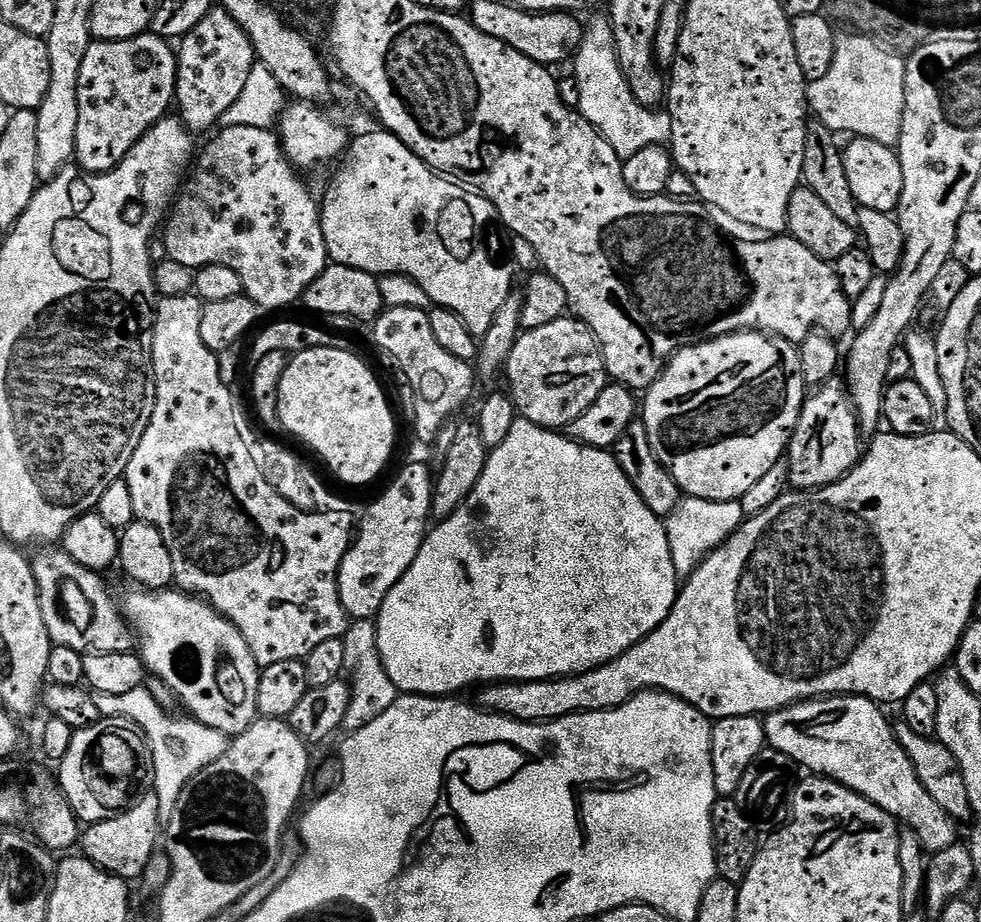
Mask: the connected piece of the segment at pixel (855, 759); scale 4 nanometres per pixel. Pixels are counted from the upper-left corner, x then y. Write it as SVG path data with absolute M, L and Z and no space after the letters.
M826 696L814 700L801 700L771 713L764 720L764 735L771 747L786 754L801 769L809 768L809 773L826 776L829 780L837 780L842 786L865 796L874 806L878 806L886 814L890 814L903 827L914 830L924 844L924 851L935 854L946 850L951 844L957 843L957 821L952 819L930 794L926 794L926 786L918 782L918 774L902 746L896 741L893 725L888 725L884 717L885 709L877 701L868 700L864 696Z

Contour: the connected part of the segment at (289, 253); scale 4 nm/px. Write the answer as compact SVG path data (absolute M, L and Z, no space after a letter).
M221 127L212 138L201 152L199 149L194 167L163 225L162 239L167 259L193 270L204 268L207 264L221 264L234 270L240 279L243 295L249 296L257 309L284 308L295 300L297 303L310 282L314 282L314 278L318 278L318 274L322 274L330 263L317 197L312 197L311 190L300 177L303 175L288 161L279 135L273 129Z

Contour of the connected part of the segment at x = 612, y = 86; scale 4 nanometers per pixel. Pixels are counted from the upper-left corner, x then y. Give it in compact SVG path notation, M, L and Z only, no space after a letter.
M600 14L584 24L584 37L576 51L574 77L579 89L581 116L590 122L610 142L610 146L621 158L628 160L638 150L655 144L664 146L672 139L672 118L667 111L647 108L634 98L626 78L622 78L622 66L618 66L618 50L614 46L614 30L607 15Z

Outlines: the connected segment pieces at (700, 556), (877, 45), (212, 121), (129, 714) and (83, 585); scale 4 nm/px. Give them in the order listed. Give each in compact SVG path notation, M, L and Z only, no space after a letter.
M697 496L681 499L678 507L664 520L677 577L691 576L714 549L720 548L740 529L745 519L739 500L703 500Z
M848 34L852 36L841 35L836 42L834 50L834 63L831 64L830 70L817 80L808 84L808 107L811 115L817 120L821 120L830 131L835 134L842 132L853 132L851 135L856 138L865 140L877 140L887 146L887 148L895 149L900 143L900 131L902 130L902 118L904 117L904 65L906 63L903 55L897 54L895 51L889 50L883 43L877 42L873 37L863 34Z
M216 6L205 14L178 44L174 108L180 111L178 119L188 131L211 133L223 121L226 110L238 102L246 87L246 78L250 78L250 70L257 63L256 51L250 38L246 38L246 30L242 30L224 8Z
M141 686L130 690L130 694L95 693L98 710L104 718L123 718L135 724L148 742L148 751L152 753L152 778L154 795L160 807L160 823L168 825L174 818L174 806L185 786L206 766L218 762L226 754L230 737L222 730L214 730L195 718L183 720L180 716L171 716L150 693Z
M48 546L37 556L31 557L34 578L38 582L38 594L42 606L42 618L50 634L53 645L58 648L69 648L81 654L128 654L134 648L134 629L128 623L118 600L108 593L104 585L105 577L98 572L91 572L86 566L78 566L70 554Z

